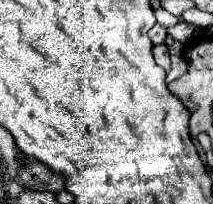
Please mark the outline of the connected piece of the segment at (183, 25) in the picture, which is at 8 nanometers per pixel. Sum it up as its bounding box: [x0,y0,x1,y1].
[167,20,193,44]

